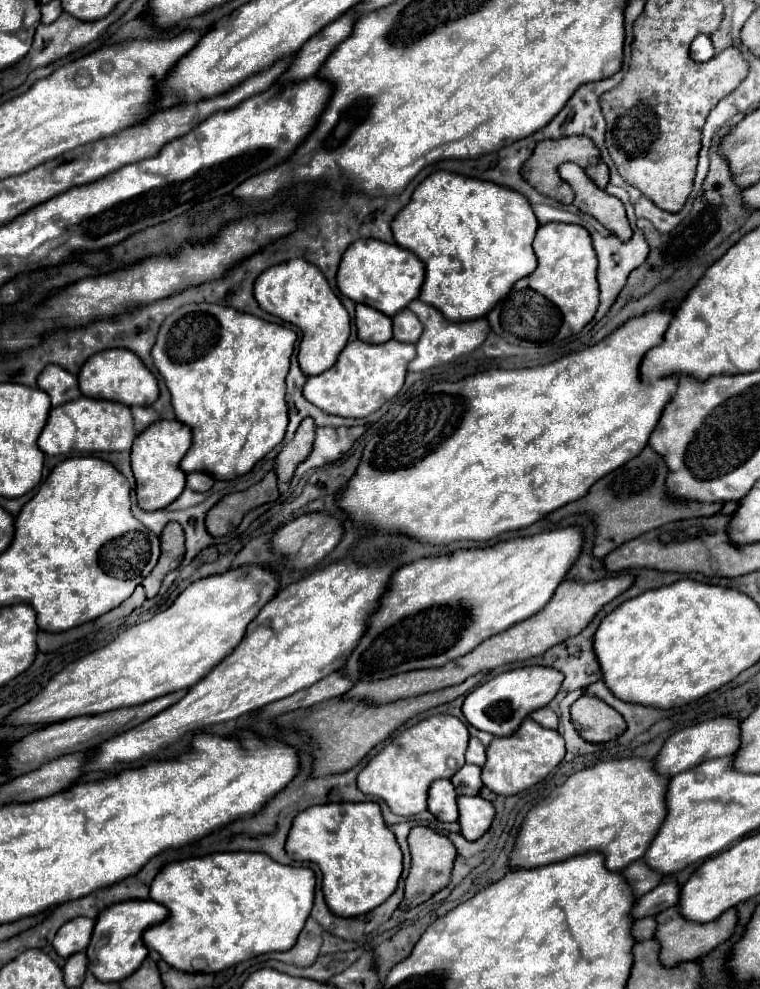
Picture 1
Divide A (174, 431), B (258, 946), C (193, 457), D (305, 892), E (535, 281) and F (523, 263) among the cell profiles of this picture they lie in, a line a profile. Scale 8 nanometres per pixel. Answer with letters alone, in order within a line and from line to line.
A
B D
C
E
F

